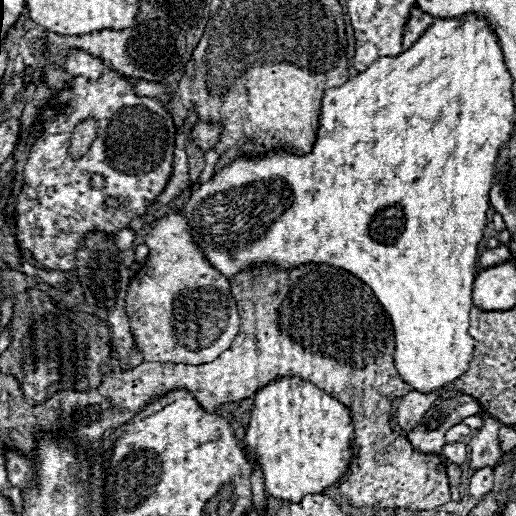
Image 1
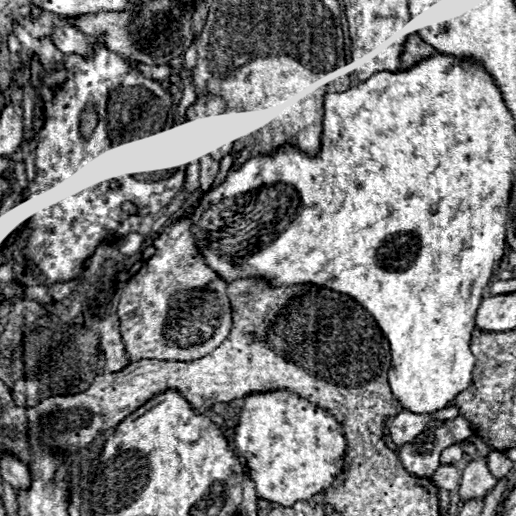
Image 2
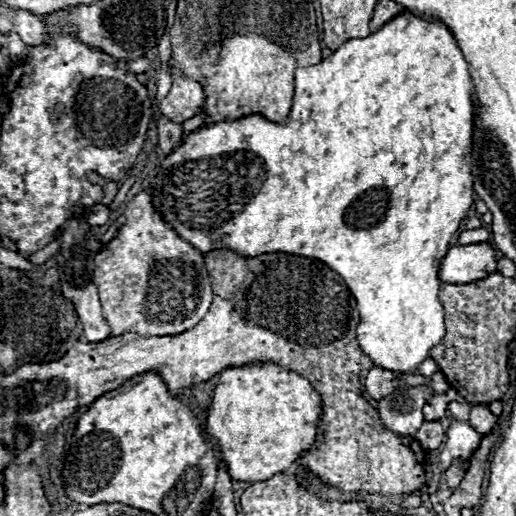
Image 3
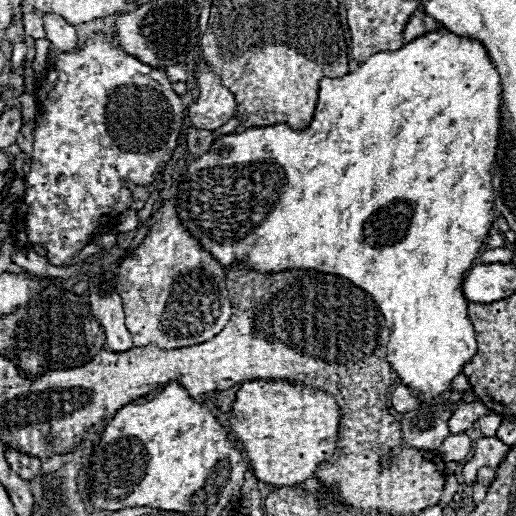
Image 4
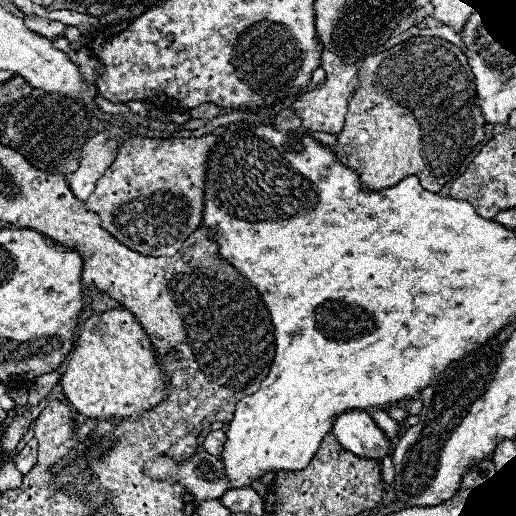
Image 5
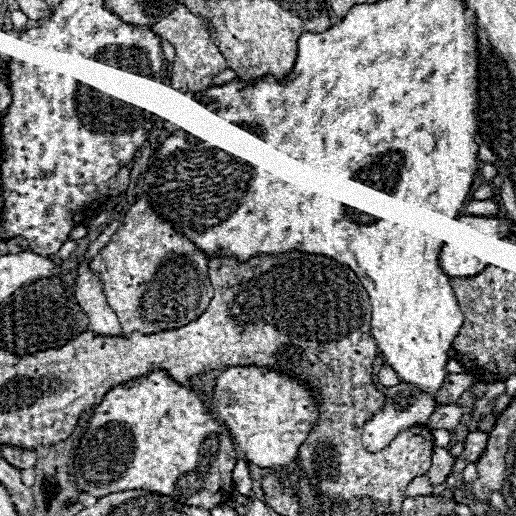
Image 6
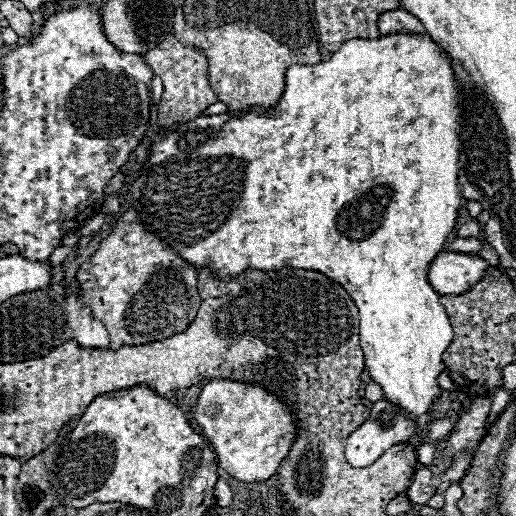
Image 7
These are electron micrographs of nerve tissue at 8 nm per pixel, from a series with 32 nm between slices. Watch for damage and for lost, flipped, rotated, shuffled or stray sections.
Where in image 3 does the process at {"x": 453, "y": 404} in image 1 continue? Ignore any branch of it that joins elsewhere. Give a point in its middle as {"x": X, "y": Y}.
{"x": 402, "y": 414}

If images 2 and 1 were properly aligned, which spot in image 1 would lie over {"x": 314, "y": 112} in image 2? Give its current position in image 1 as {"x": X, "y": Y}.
{"x": 311, "y": 111}

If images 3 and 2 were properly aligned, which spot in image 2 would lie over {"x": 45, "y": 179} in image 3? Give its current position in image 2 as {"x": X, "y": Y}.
{"x": 83, "y": 206}

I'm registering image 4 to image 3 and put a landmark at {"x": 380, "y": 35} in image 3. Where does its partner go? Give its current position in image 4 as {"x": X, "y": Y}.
{"x": 411, "y": 48}

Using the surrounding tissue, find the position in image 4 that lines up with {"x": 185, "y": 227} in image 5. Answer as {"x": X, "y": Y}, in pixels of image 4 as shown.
{"x": 217, "y": 287}

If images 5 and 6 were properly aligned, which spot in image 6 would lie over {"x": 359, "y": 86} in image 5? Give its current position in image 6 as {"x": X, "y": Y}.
{"x": 199, "y": 20}

